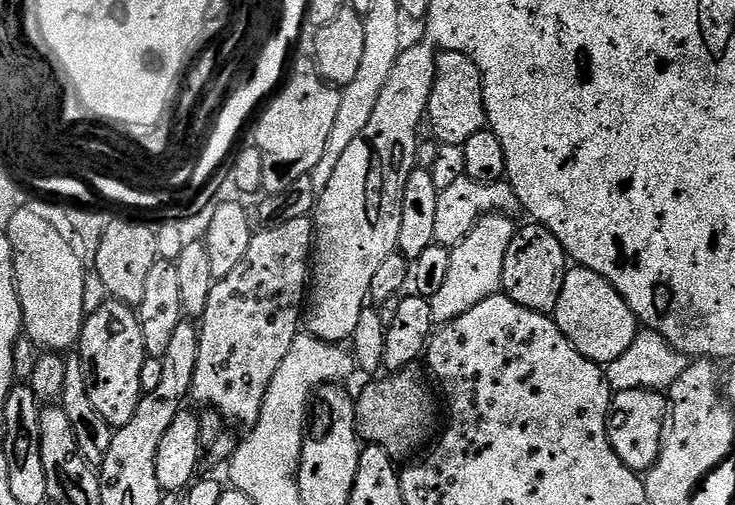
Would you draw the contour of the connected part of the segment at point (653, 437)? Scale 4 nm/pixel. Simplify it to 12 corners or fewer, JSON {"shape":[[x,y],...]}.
{"shape":[[663,391],[613,395],[608,441],[631,472],[660,457]]}

